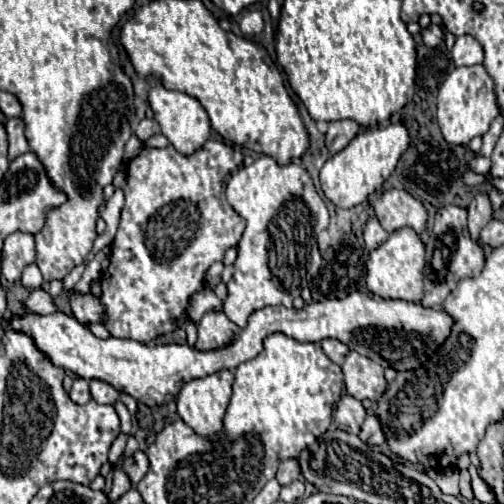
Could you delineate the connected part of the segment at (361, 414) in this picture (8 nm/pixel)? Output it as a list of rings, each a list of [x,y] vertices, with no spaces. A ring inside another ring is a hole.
[[[341,395],[337,409],[335,409],[335,427],[347,433],[359,433],[359,427],[365,419],[365,407],[361,405],[359,399],[351,397],[351,395]]]

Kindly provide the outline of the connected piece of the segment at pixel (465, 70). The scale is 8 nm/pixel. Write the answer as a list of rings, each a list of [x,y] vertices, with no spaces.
[[[483,65],[457,67],[439,87],[437,97],[437,121],[447,143],[467,145],[473,137],[485,135],[491,121],[499,115],[497,95],[493,89],[493,79]]]

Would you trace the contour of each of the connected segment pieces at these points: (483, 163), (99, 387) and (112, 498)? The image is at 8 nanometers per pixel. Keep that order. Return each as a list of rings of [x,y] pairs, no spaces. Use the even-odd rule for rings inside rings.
[[[476,155],[475,159],[469,162],[469,167],[477,173],[486,174],[490,171],[491,160],[482,155]]]
[[[91,379],[89,385],[91,385],[91,397],[97,403],[109,403],[109,405],[113,405],[119,399],[119,391],[115,387],[111,387],[109,383],[105,383],[105,381]]]
[[[113,465],[113,487],[107,493],[109,503],[115,503],[119,497],[123,497],[127,491],[131,489],[131,481],[127,477],[127,473],[121,469],[121,465]]]

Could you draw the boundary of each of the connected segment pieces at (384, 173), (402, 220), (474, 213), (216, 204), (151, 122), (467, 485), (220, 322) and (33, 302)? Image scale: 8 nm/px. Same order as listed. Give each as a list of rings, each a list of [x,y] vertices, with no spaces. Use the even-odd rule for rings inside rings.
[[[389,123],[387,127],[361,129],[357,137],[339,153],[335,153],[321,169],[321,189],[337,207],[355,207],[375,193],[393,173],[399,157],[409,149],[411,135],[405,123]]]
[[[405,189],[385,191],[373,207],[375,207],[377,219],[381,221],[383,229],[387,229],[389,233],[399,227],[411,227],[417,233],[421,233],[425,229],[427,211]]]
[[[479,191],[479,195],[473,197],[467,211],[469,211],[469,233],[471,233],[473,239],[477,239],[481,227],[487,225],[493,219],[493,209],[491,209],[489,195],[485,191]]]
[[[209,139],[191,155],[181,155],[173,145],[167,145],[165,149],[143,147],[143,151],[129,161],[127,185],[123,189],[125,205],[121,209],[117,235],[111,243],[111,281],[101,295],[101,301],[107,307],[105,327],[113,337],[151,341],[171,333],[175,329],[171,321],[185,313],[189,297],[203,287],[203,277],[211,263],[221,261],[229,247],[237,247],[245,223],[225,201],[223,185],[227,175],[235,171],[239,163],[243,163],[241,153],[235,153],[231,147],[215,139]]]
[[[143,119],[143,121],[137,125],[137,129],[135,129],[135,135],[137,135],[141,141],[147,141],[149,137],[153,137],[153,135],[157,135],[157,133],[161,133],[161,129],[159,129],[159,123],[157,123],[155,119]]]
[[[460,470],[459,487],[461,496],[472,500],[474,498],[473,490],[471,487],[471,476],[467,470]]]
[[[207,311],[203,319],[197,323],[197,343],[201,351],[207,351],[211,347],[223,347],[227,339],[233,339],[239,333],[239,327],[231,323],[223,311]]]
[[[42,288],[34,289],[23,306],[27,310],[41,315],[51,314],[57,310],[51,296]]]

